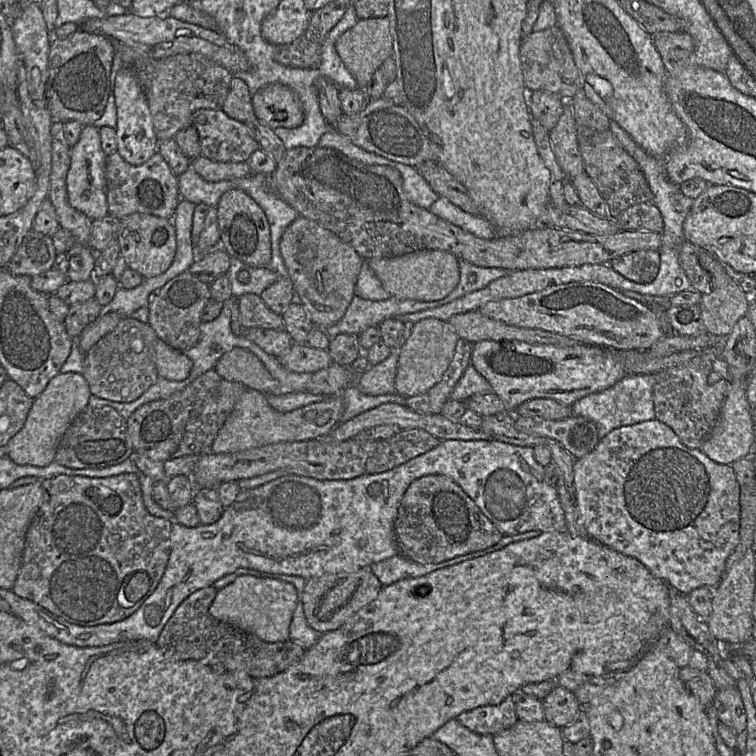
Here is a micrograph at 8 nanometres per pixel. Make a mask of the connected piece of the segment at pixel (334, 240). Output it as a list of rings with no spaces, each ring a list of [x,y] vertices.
[[[303,216],[286,227],[279,247],[295,297],[313,325],[326,330],[337,323],[355,295],[354,287],[364,259],[336,234]]]

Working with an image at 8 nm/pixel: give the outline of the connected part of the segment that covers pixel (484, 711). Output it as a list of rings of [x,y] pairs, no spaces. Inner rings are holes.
[[[508,696],[498,705],[481,706],[463,712],[457,719],[472,732],[494,736],[518,721],[514,696]]]

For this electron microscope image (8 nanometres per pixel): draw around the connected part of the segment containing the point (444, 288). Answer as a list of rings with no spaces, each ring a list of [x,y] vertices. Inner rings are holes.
[[[418,250],[391,258],[370,258],[367,263],[391,297],[398,299],[441,300],[455,289],[460,278],[458,258],[442,250]]]

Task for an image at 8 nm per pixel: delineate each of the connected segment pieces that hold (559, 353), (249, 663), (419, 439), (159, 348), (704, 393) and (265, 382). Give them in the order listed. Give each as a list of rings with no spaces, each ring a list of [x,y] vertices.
[[[483,340],[473,345],[471,365],[490,383],[493,392],[503,401],[506,412],[515,415],[517,407],[531,399],[549,398],[572,407],[576,401],[585,396],[612,387],[628,375],[619,360],[618,352],[619,349],[588,344],[563,347],[519,341]]]
[[[207,586],[190,594],[175,610],[155,645],[170,659],[196,660],[219,672],[244,672],[255,679],[272,677],[297,664],[305,649],[293,641],[269,643],[209,614],[217,590]]]
[[[422,429],[402,430],[391,438],[377,440],[374,452],[368,457],[365,474],[377,474],[392,470],[411,459],[414,459],[440,444],[440,440]]]
[[[160,339],[152,345],[153,360],[159,377],[170,381],[181,381],[188,377],[192,361],[179,350],[169,347]]]
[[[703,351],[699,352],[687,363],[671,367],[654,374],[653,403],[655,419],[669,426],[687,447],[700,449],[710,435],[720,415],[728,391],[728,381],[721,378],[715,384],[708,383],[708,375],[712,371],[712,360]]]
[[[240,347],[225,352],[217,361],[214,370],[222,378],[241,383],[246,389],[270,394],[277,387],[277,380],[271,376],[261,360]]]

